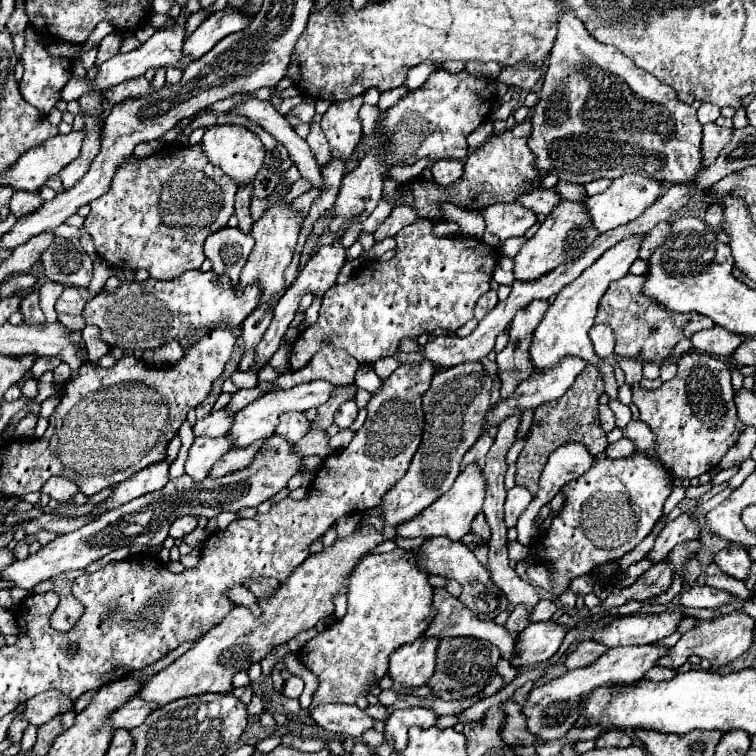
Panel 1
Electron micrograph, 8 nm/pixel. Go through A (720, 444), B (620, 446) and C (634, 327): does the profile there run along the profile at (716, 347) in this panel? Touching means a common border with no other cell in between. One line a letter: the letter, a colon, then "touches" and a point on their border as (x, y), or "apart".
A: touches (706, 352)
B: apart
C: touches (701, 330)

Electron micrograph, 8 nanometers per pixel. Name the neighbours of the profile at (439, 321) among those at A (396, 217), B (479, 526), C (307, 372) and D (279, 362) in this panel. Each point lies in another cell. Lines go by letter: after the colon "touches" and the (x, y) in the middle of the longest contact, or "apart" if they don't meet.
A: touches (406, 226)
B: apart
C: touches (334, 348)
D: touches (289, 358)

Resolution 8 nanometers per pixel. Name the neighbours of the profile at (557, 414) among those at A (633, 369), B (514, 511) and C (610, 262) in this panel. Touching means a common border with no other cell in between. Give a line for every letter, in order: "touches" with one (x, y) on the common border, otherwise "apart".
A: apart
B: touches (526, 488)
C: touches (599, 373)

